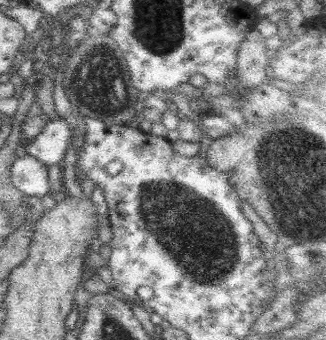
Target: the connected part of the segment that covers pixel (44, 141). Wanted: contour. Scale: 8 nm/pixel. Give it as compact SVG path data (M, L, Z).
M60 118L51 121L32 142L24 142L21 154L27 154L45 165L64 164L64 158L71 146L73 128Z

